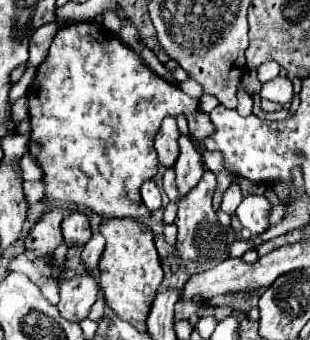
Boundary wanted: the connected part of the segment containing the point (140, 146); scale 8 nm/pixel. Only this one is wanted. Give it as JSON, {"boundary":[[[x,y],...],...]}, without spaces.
{"boundary":[[[94,20],[66,24],[58,30],[46,60],[38,66],[26,98],[32,124],[28,148],[30,156],[44,170],[44,196],[48,200],[64,200],[86,206],[104,218],[144,220],[150,216],[140,198],[140,186],[158,172],[154,136],[164,116],[177,117],[183,113],[187,117],[188,114],[189,134],[195,140],[214,134],[214,124],[210,122],[210,116],[198,108],[200,102],[196,98],[190,98],[176,84],[154,74],[136,50],[126,46],[116,34]]]}

